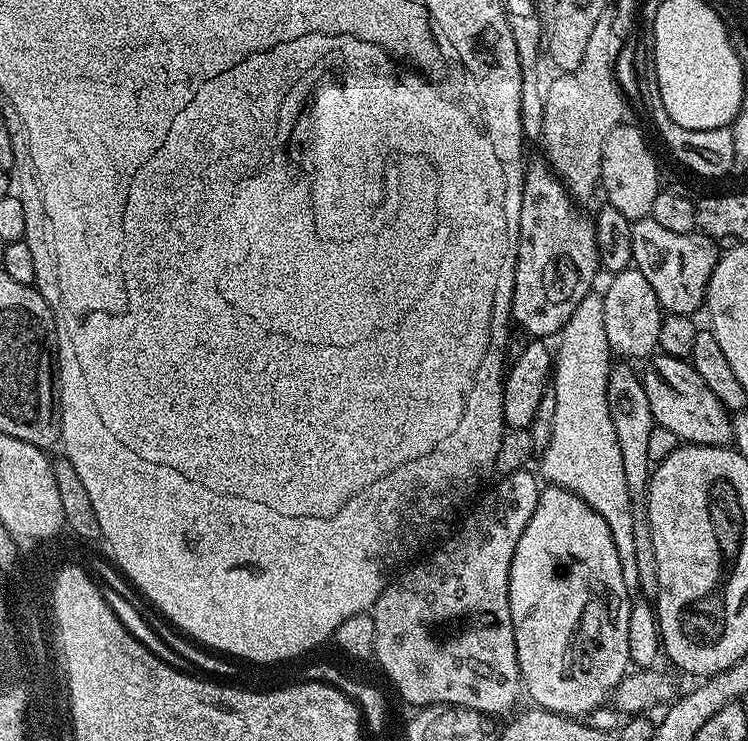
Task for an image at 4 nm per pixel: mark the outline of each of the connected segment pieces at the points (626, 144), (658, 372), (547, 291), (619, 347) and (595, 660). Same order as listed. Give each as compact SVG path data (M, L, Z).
M621 122L616 128L612 129L609 137L606 138L605 146L602 147L600 184L602 185L602 192L604 190L605 194L608 195L606 197L607 203L612 204L614 210L622 213L629 222L635 222L651 217L654 198L662 189L657 172L656 158L648 146L645 133L643 131L640 133L634 125L628 123Z
M656 354L647 361L648 369L642 372L646 398L650 398L652 419L659 427L673 432L681 442L686 444L705 444L706 446L728 446L732 444L732 416L728 409L714 398L710 386L698 378L698 370L687 359L678 356Z
M544 158L539 160L529 159L524 169L524 185L522 186L522 206L521 206L521 226L518 234L517 248L517 265L514 266L514 290L512 300L512 317L515 327L527 332L532 338L549 338L555 337L564 328L566 322L570 322L570 314L574 314L574 310L578 310L578 302L582 302L582 298L586 298L589 292L593 291L600 268L600 259L598 258L598 250L596 249L596 225L591 215L587 216L580 208L572 196L569 195L568 189L559 176L554 173L551 165Z
M635 268L617 272L609 279L603 298L606 338L613 353L626 360L635 360L634 358L644 360L653 355L659 347L658 333L664 314L657 295L650 287L650 282Z
M548 486L543 489L538 498L538 506L526 522L526 530L518 538L518 546L514 550L514 558L510 562L510 614L512 615L512 629L514 642L518 654L520 679L523 691L533 705L557 712L563 716L573 718L587 717L595 708L601 707L604 700L615 693L618 682L630 671L630 610L634 603L633 597L626 590L626 582L622 582L622 562L618 562L618 550L614 547L614 538L610 538L610 526L606 526L606 518L598 514L598 510L591 508L576 492L569 488Z

